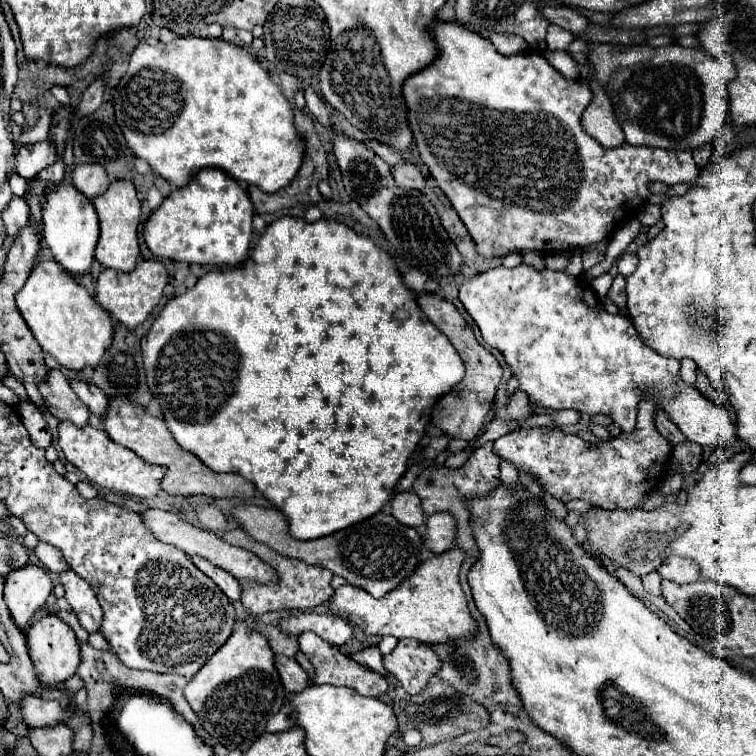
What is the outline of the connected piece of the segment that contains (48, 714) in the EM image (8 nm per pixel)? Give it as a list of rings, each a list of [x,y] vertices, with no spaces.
[[[21,695],[19,709],[27,727],[51,727],[53,723],[63,723],[69,713],[61,707],[59,701],[47,701],[37,695]]]

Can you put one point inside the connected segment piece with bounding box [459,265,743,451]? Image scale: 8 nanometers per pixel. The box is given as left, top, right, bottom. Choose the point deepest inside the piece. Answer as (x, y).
(569, 353)

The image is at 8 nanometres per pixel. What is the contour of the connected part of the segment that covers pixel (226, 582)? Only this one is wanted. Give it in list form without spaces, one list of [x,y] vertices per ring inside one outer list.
[[[191,557],[191,561],[195,563],[195,567],[199,567],[199,571],[203,571],[209,579],[213,579],[215,585],[217,585],[219,589],[223,589],[223,593],[225,593],[231,601],[239,601],[239,597],[241,597],[241,587],[239,587],[237,579],[235,579],[231,573],[227,573],[227,571],[215,567],[215,565],[211,565],[207,559],[201,559],[201,557]]]

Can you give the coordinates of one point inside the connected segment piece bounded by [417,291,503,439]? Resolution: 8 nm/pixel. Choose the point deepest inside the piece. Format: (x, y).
(460, 413)

